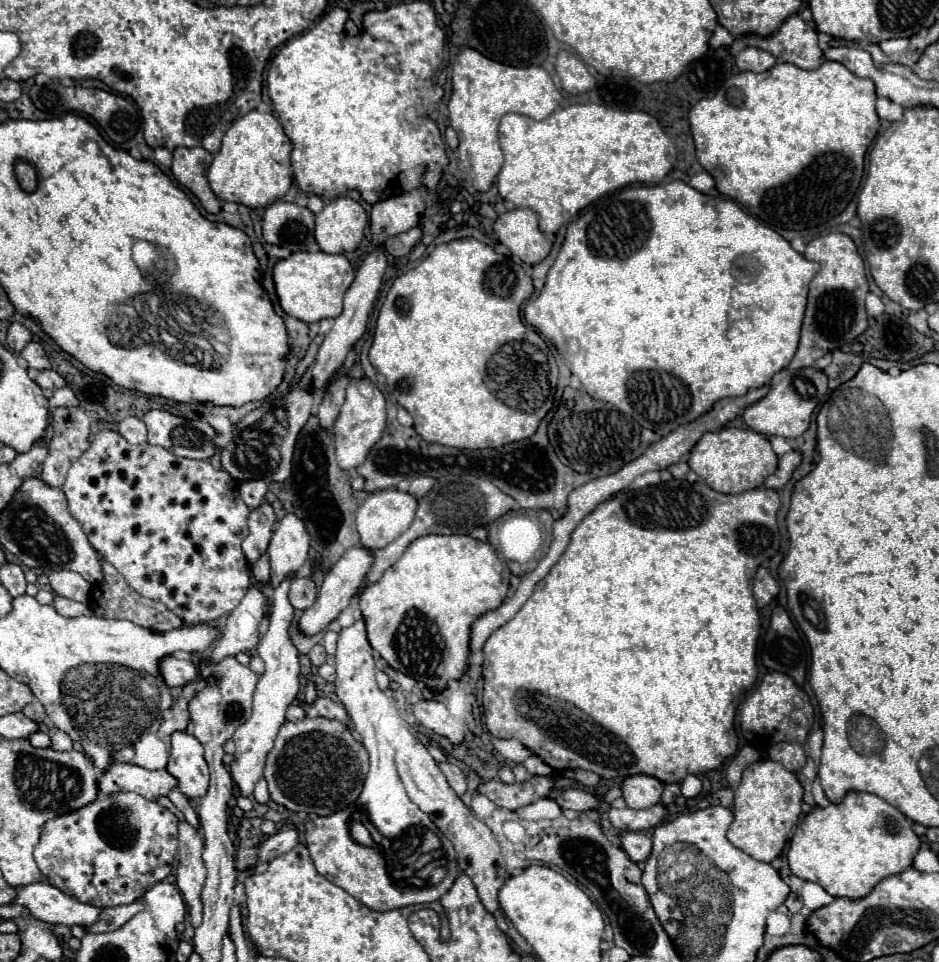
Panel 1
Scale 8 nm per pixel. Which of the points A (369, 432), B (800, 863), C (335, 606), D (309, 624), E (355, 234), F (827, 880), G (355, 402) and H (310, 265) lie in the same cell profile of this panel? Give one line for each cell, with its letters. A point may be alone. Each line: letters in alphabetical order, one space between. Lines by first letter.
A G
B F
C D
E
H

